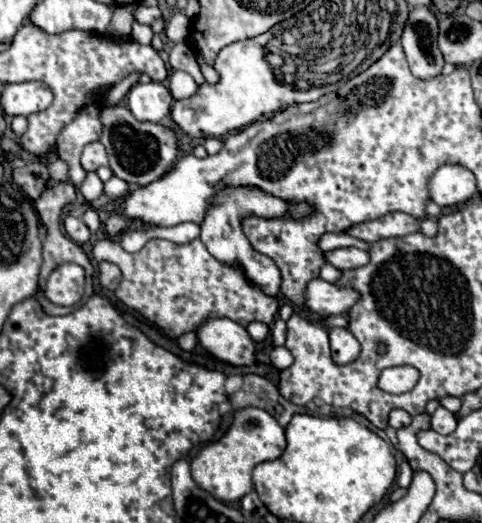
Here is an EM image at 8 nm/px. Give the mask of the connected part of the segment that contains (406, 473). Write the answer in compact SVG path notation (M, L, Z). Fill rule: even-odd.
M402 459L402 463L400 463L400 475L398 475L398 485L400 487L408 487L410 481L412 481L412 475L414 475L414 471L410 469L408 461Z

